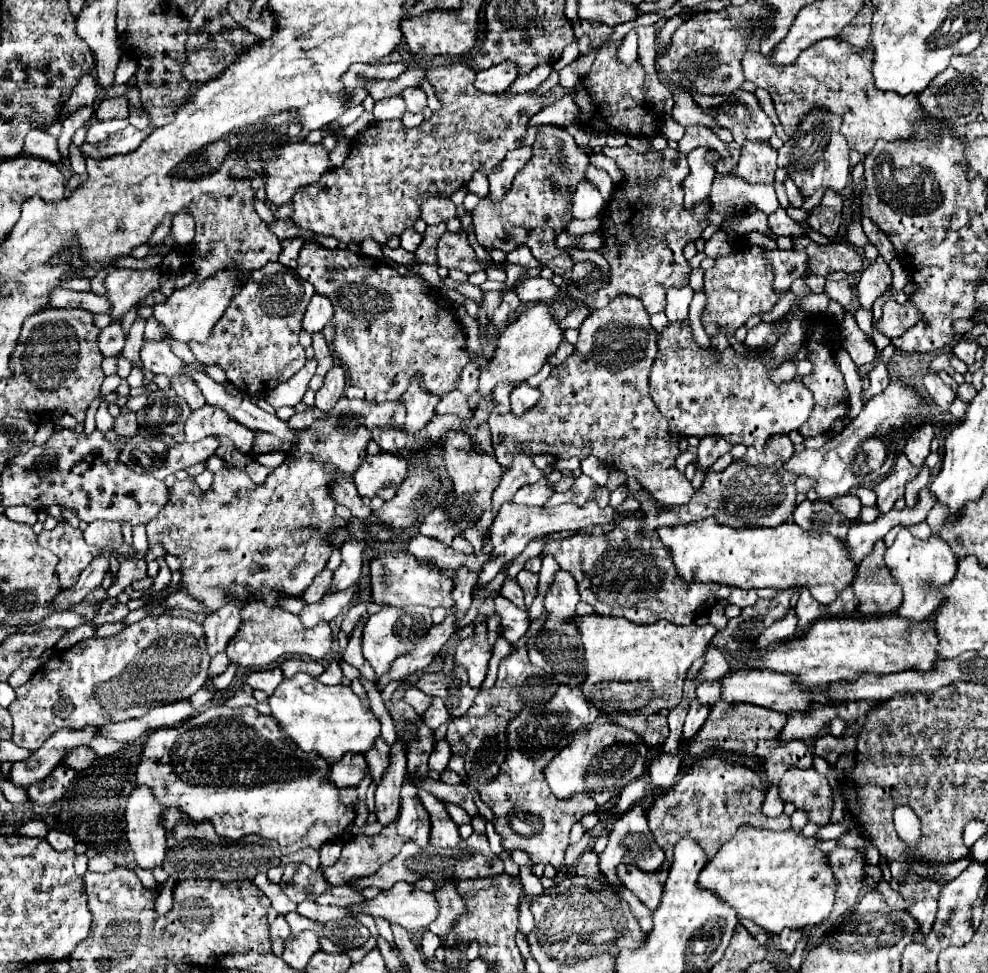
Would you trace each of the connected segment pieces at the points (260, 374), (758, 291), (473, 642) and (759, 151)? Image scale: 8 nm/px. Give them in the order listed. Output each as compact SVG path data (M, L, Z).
M269 262L259 270L251 270L241 292L213 326L207 342L189 342L187 346L203 366L215 364L223 368L227 380L243 394L265 396L297 374L307 360L305 350L299 346L299 332L303 312L313 294L313 286L295 270Z
M743 242L739 252L729 254L725 258L717 258L715 268L705 272L703 290L707 296L707 304L701 312L701 322L709 336L715 336L719 332L725 336L735 334L735 330L743 326L749 316L767 312L777 304L779 294L775 294L771 288L771 266L767 266L765 262L767 260L763 248Z
M477 624L477 632L463 642L459 642L455 660L463 664L469 672L469 686L479 688L485 680L487 668L491 658L491 646L489 646L489 630L487 624Z
M747 142L745 152L739 158L737 168L731 172L733 176L745 178L749 184L773 184L777 170L777 152L765 142Z

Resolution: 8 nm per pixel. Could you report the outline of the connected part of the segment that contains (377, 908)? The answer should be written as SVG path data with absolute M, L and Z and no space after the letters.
M399 882L391 890L383 890L377 898L367 900L353 910L367 912L373 918L381 916L409 932L415 930L415 934L425 932L439 916L437 898L431 892L423 892L407 882Z

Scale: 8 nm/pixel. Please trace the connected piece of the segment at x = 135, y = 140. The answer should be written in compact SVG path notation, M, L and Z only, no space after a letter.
M149 124L147 126L147 130L137 130L137 128L133 128L133 126L127 126L123 132L117 132L115 136L109 136L107 140L103 140L103 142L99 142L99 144L83 144L83 156L87 158L95 158L95 160L99 160L99 158L107 158L107 156L113 156L113 154L119 154L119 152L131 152L131 150L135 150L141 142L143 142L143 138L145 136L149 136L153 130L155 130L155 126Z

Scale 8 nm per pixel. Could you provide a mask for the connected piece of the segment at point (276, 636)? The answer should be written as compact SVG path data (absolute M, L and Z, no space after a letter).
M249 604L243 610L243 628L237 632L237 636L227 646L227 654L231 662L237 662L243 668L255 670L265 668L287 654L305 654L313 660L325 658L325 654L331 650L333 644L333 632L329 622L321 622L315 628L305 628L299 620L299 616L289 614L281 608L261 608L261 604Z

